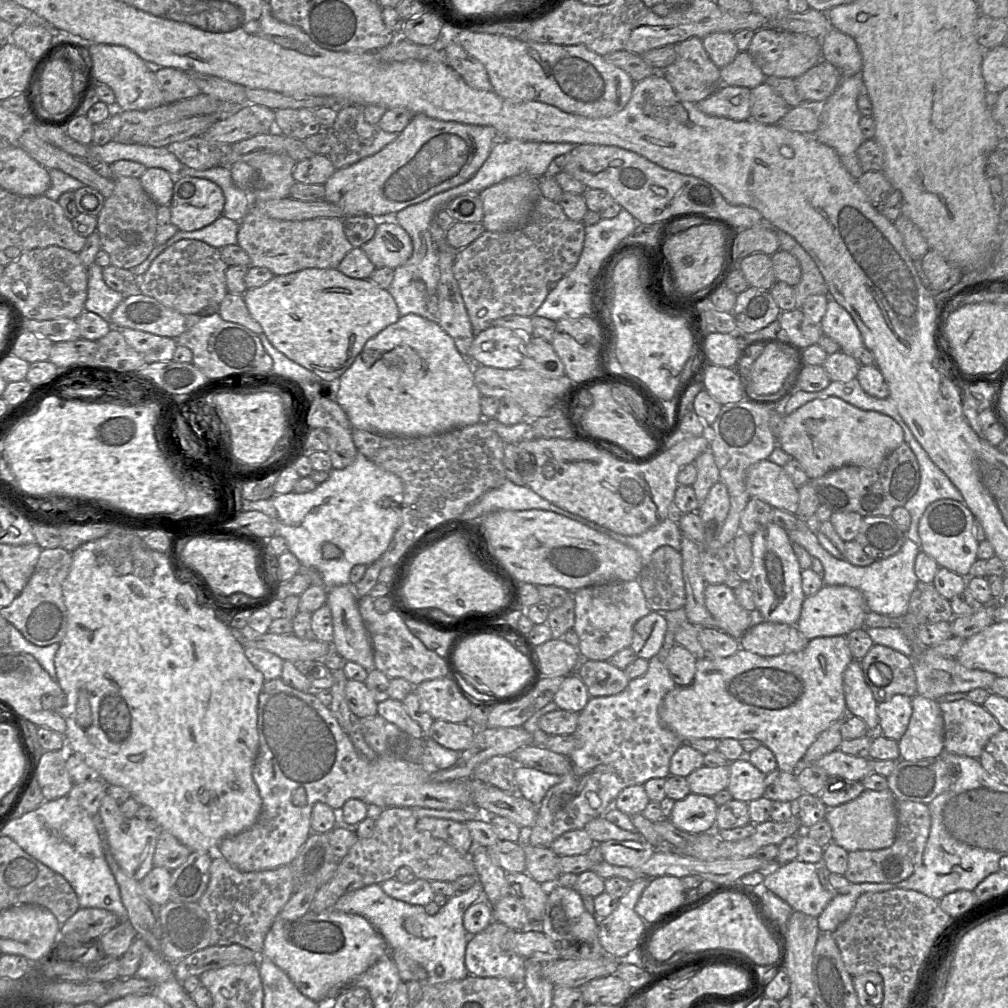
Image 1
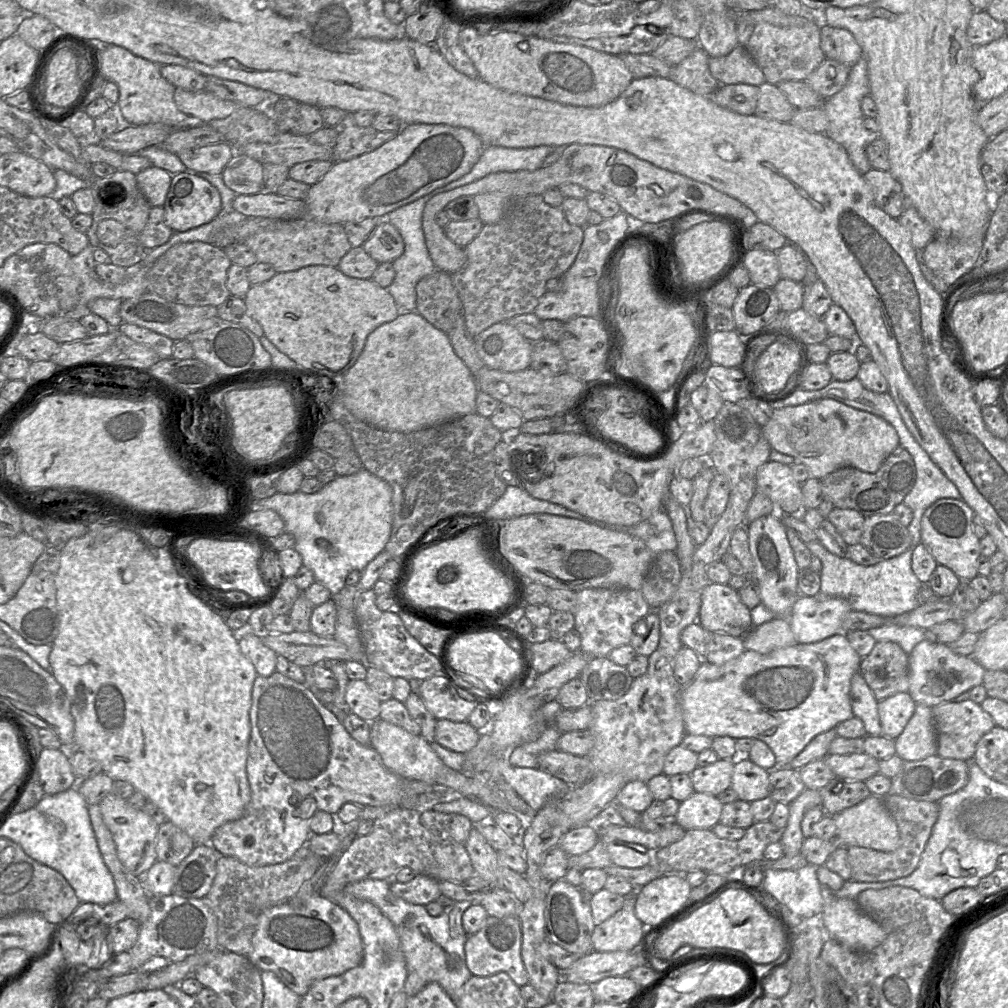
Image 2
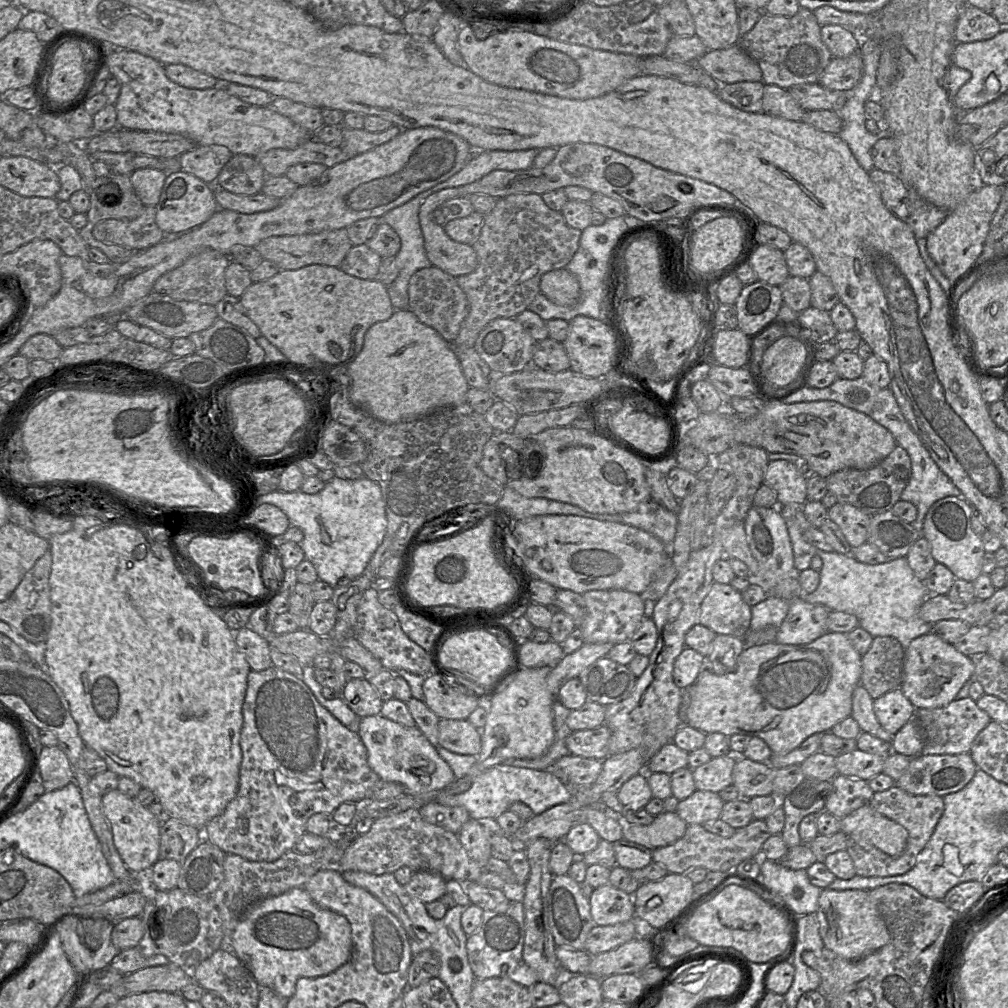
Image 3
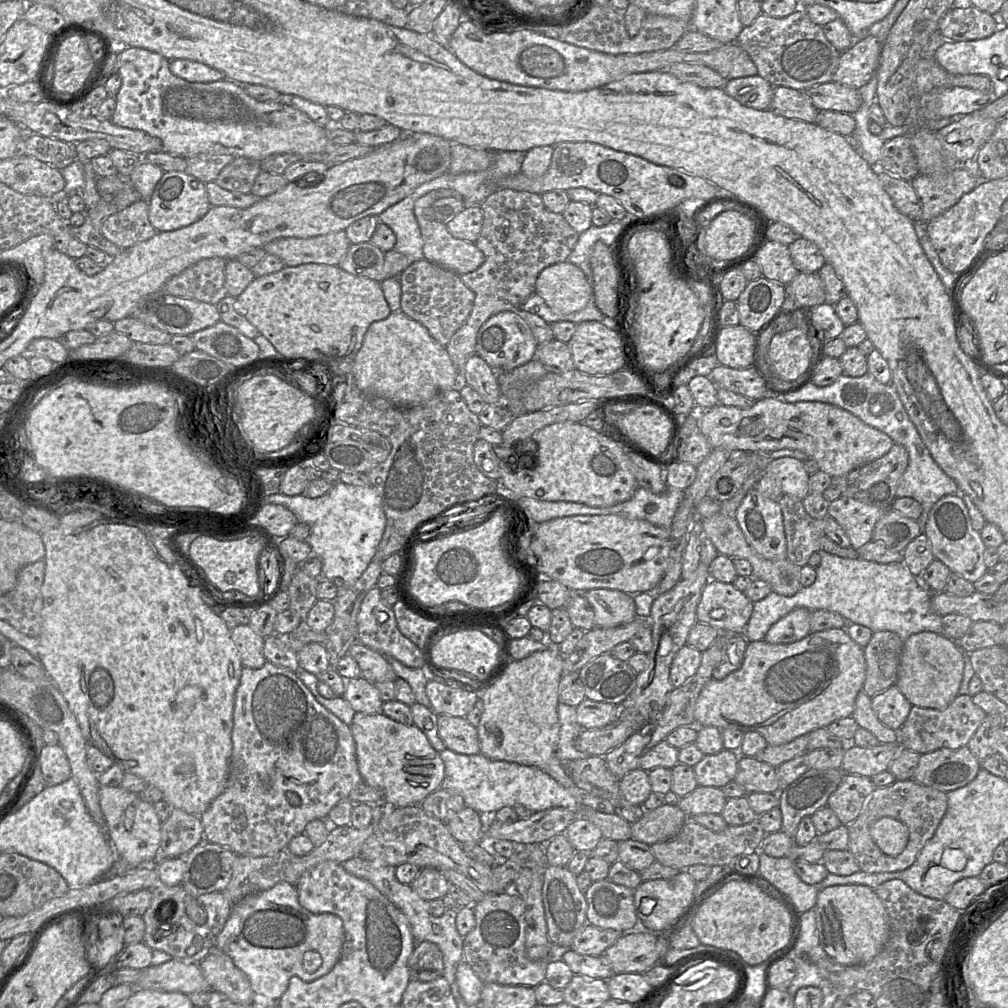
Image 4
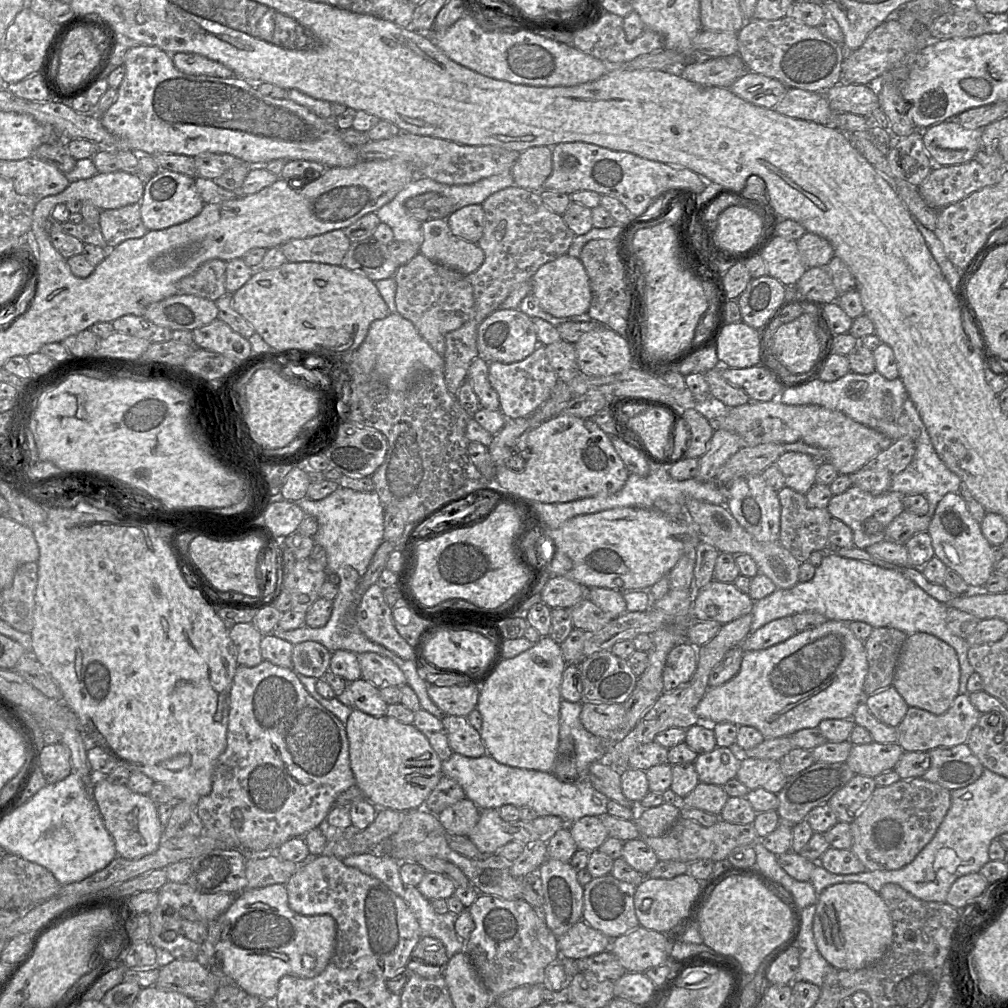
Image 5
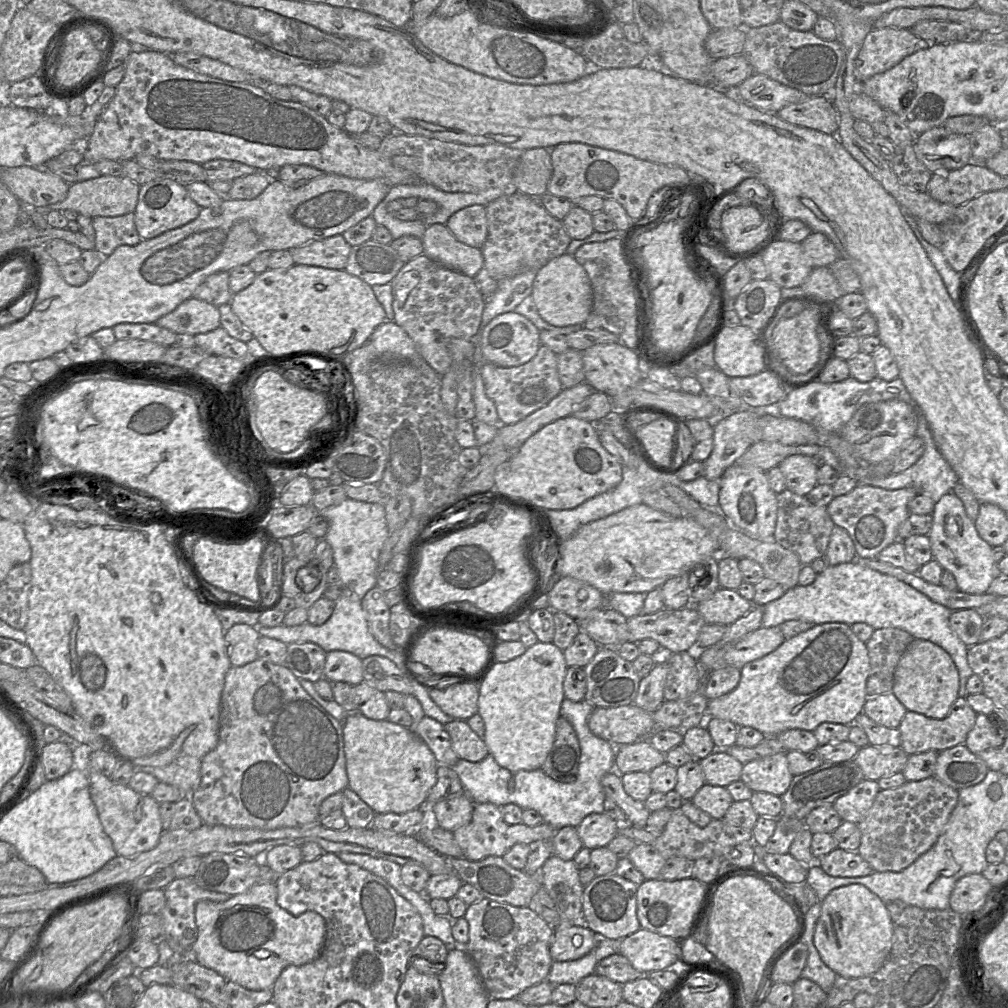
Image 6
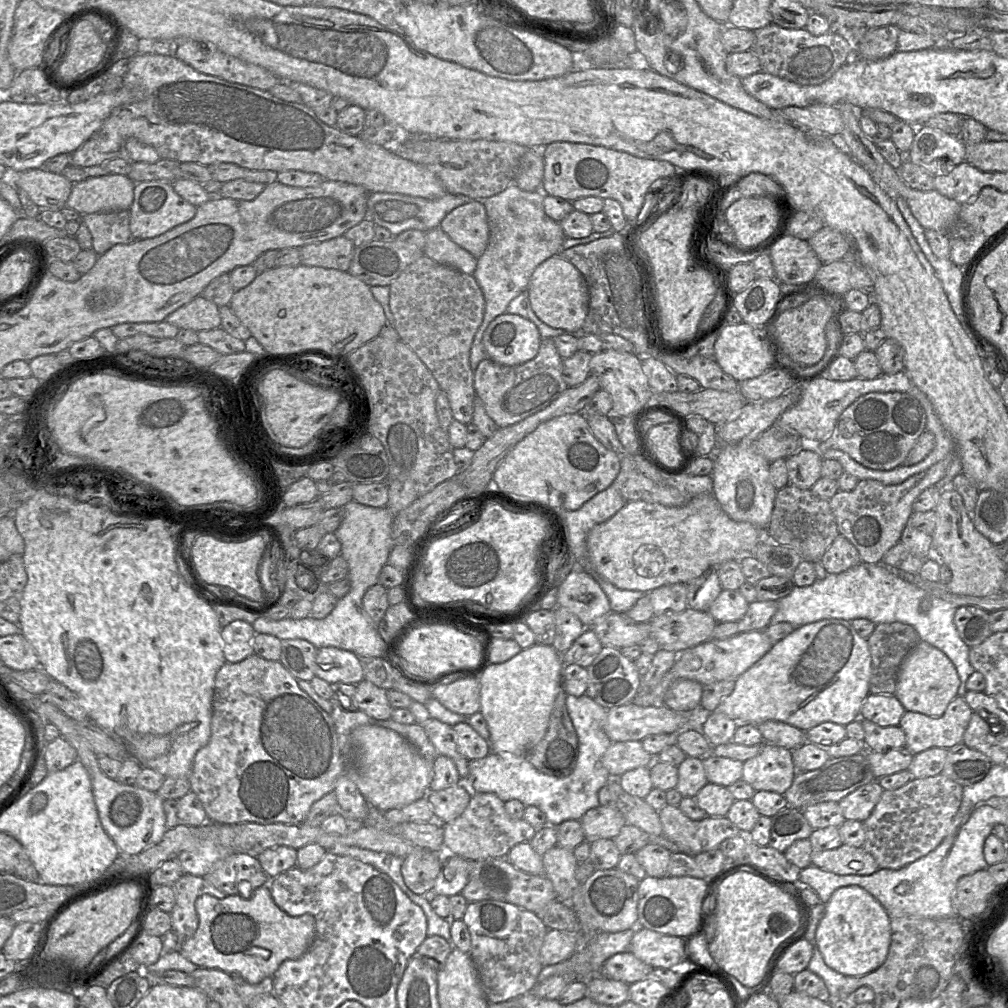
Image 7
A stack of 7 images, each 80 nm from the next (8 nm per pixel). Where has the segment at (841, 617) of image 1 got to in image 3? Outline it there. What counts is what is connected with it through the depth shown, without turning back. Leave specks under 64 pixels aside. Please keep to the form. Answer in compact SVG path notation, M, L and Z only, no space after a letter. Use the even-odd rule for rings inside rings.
M801 598L790 602L789 611L778 627L775 642L789 645L808 644L828 632L827 618L833 610Z

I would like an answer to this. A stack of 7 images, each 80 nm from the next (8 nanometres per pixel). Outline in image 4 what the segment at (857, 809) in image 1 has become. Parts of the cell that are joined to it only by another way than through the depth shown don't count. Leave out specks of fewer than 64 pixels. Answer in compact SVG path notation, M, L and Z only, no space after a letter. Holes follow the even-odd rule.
M884 817L872 825L870 835L885 855L896 857L905 849L909 832L906 825L899 820Z

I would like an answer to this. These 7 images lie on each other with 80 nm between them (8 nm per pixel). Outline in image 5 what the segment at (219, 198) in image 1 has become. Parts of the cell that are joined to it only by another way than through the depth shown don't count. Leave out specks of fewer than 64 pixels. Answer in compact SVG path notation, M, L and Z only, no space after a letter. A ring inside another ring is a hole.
M160 170L151 179L145 180L144 193L140 202L141 218L148 231L163 230L199 215L204 204L196 188L195 178Z

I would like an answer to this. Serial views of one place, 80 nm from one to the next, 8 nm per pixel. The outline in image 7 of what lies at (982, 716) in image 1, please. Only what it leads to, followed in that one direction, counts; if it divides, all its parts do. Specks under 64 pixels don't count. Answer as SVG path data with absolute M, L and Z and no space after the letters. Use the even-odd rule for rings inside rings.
M955 697L940 717L906 711L899 726L905 733L905 747L916 755L930 748L952 748L962 743L973 710L964 697Z

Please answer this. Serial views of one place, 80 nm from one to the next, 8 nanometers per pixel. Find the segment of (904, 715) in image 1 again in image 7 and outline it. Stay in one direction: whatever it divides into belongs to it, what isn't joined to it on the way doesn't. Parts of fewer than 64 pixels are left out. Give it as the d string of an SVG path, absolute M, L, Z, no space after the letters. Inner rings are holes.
M869 694L861 707L859 719L869 720L881 727L899 726L905 712L895 695Z

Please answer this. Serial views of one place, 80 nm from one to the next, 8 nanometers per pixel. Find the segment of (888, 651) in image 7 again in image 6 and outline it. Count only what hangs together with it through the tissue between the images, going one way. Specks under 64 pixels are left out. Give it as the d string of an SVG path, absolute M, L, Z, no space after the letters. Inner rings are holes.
M899 628L874 630L866 642L870 675L866 683L868 697L892 692L898 662L914 637Z

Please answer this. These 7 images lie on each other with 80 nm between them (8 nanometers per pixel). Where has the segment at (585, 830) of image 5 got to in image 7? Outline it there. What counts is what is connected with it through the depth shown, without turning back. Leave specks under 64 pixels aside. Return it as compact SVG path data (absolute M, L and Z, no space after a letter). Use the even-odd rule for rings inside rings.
M598 806L588 810L580 820L589 843L598 839L614 839L626 825L626 820L617 808Z

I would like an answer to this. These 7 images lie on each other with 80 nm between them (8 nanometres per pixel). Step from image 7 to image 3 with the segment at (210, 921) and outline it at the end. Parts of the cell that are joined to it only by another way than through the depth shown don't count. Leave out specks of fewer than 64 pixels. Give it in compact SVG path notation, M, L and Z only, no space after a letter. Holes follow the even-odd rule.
M297 887L246 911L230 937L230 950L246 965L259 987L268 987L289 999L299 978L325 976L350 960L351 926L347 918L321 907L304 887Z

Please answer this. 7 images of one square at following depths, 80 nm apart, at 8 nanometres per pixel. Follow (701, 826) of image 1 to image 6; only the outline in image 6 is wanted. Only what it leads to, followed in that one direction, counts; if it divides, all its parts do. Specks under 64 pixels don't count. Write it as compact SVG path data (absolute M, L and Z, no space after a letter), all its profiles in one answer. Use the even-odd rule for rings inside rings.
M704 784L691 802L714 820L721 820L734 802L726 787Z

